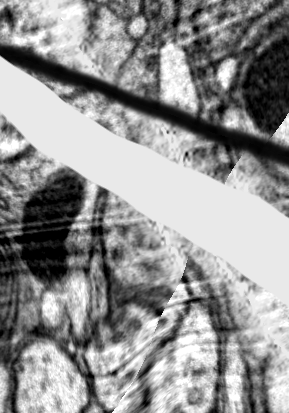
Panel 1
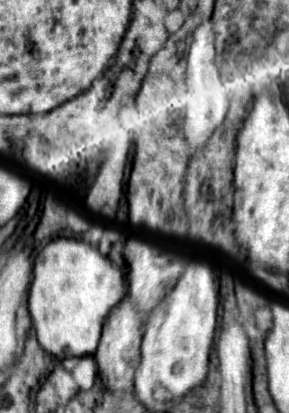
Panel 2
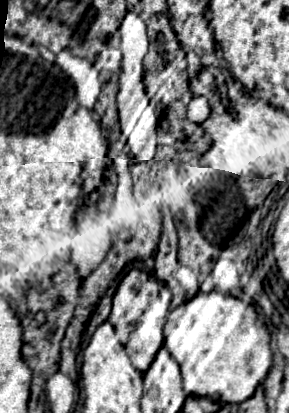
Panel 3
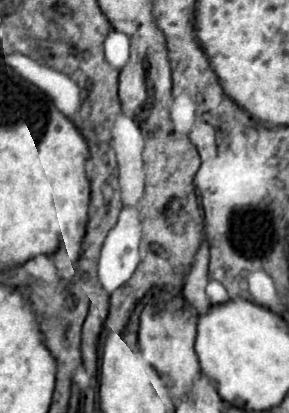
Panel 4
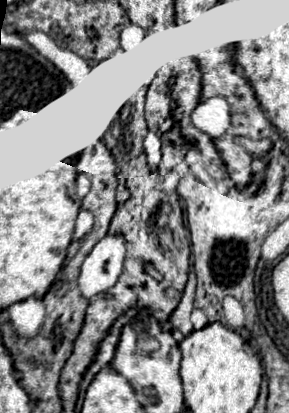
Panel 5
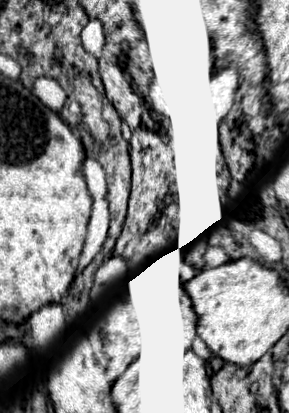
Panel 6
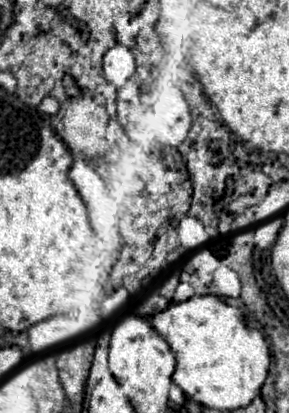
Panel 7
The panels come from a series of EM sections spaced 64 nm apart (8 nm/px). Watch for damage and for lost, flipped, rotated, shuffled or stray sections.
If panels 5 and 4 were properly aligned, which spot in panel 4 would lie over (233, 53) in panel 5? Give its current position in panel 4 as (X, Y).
(197, 28)

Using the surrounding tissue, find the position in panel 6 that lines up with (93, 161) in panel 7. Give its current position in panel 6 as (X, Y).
(97, 148)

